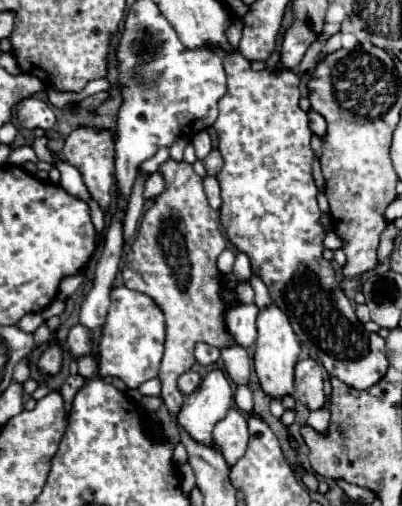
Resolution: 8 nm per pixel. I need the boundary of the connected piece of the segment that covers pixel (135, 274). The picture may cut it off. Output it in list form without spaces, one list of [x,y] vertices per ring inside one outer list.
[[[167,160],[159,168],[165,176],[165,190],[161,196],[157,196],[157,202],[153,208],[147,210],[141,228],[137,232],[137,238],[131,246],[131,252],[127,254],[127,262],[123,268],[123,282],[129,290],[137,290],[147,294],[165,314],[165,352],[161,358],[161,368],[159,368],[159,380],[163,386],[161,398],[165,406],[169,408],[169,414],[177,418],[181,406],[185,404],[185,396],[181,394],[177,380],[183,372],[187,372],[193,364],[193,348],[197,342],[207,342],[211,346],[229,346],[231,344],[231,334],[227,332],[223,324],[223,312],[225,312],[225,302],[221,300],[221,284],[215,278],[217,274],[217,256],[225,250],[225,238],[219,230],[219,214],[213,210],[207,202],[205,190],[203,190],[203,178],[193,172],[193,166],[187,162],[175,162]]]

